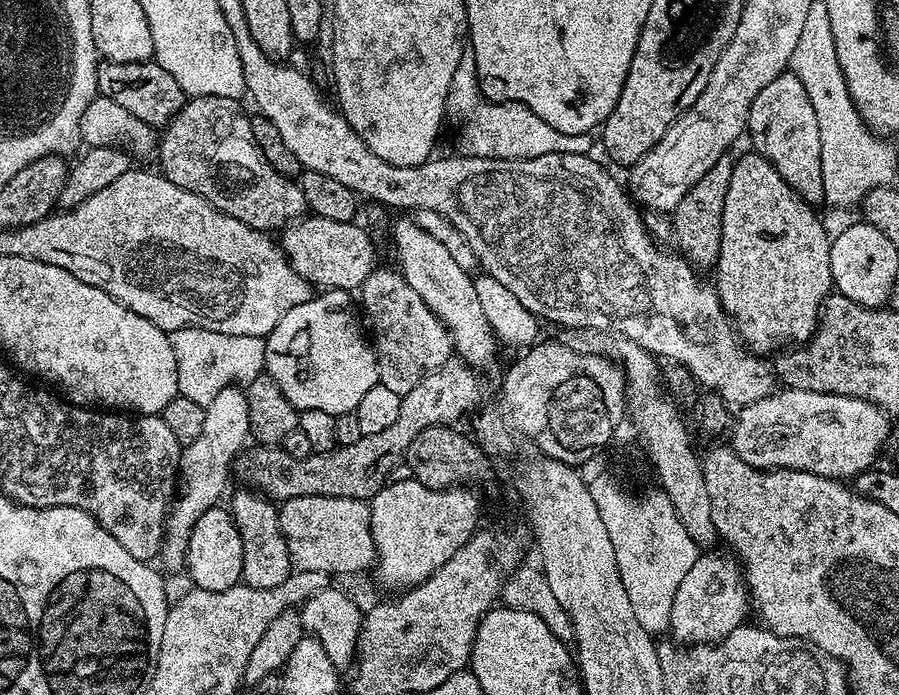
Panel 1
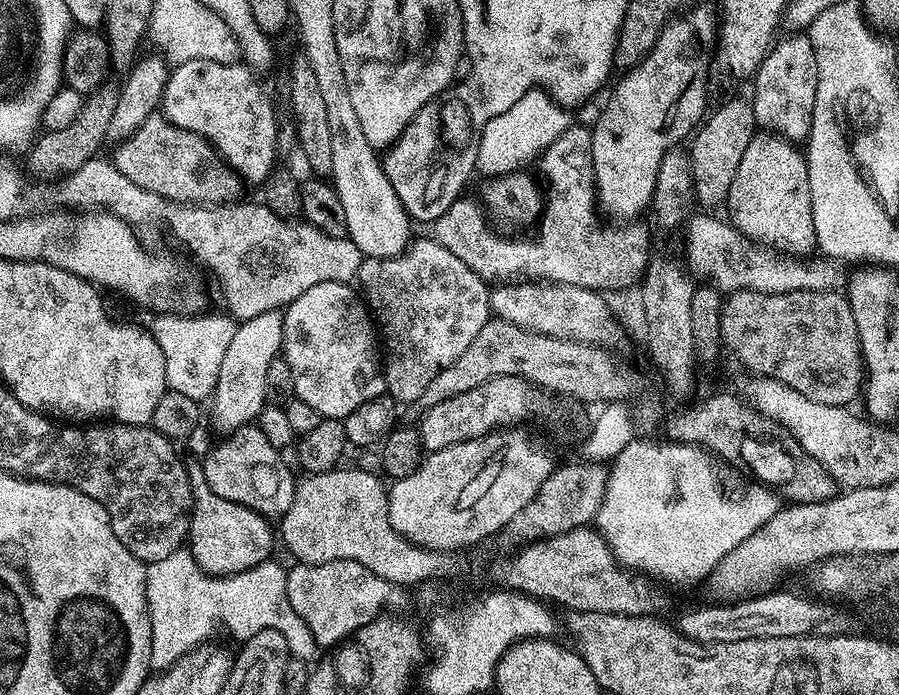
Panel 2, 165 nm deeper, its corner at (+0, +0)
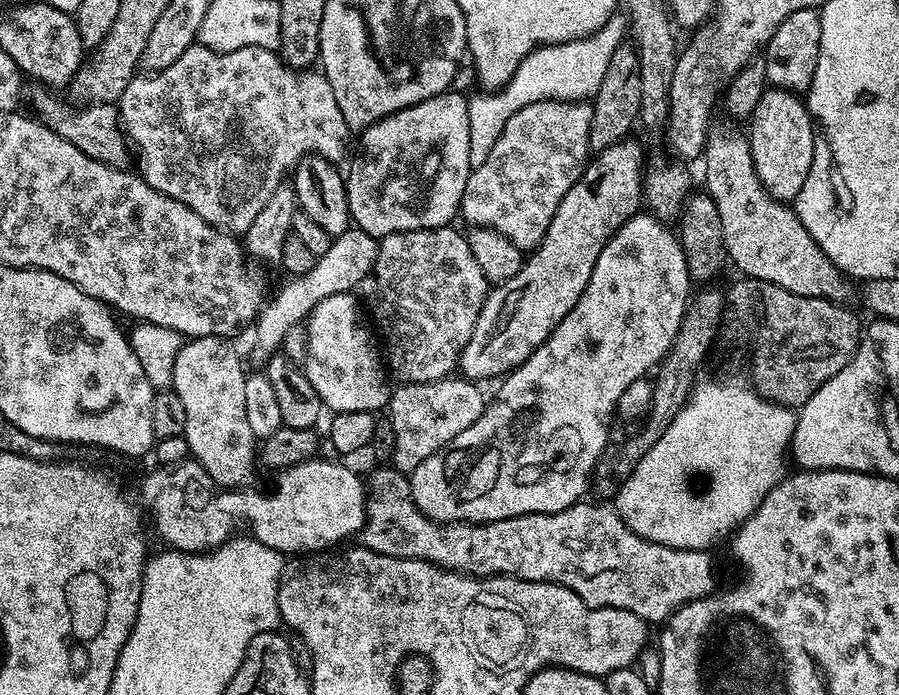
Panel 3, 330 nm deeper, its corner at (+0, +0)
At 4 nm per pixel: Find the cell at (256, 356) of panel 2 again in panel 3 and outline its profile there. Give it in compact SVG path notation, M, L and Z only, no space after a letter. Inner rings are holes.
M350 226L343 234L333 239L326 254L316 257L314 266L306 270L306 274L285 279L285 284L273 294L272 301L270 296L254 321L256 356L260 362L267 361L268 357L279 349L290 326L307 321L308 315L322 298L359 289L362 278L366 278L366 274L370 274L374 266L377 247L377 237L366 234L361 228Z

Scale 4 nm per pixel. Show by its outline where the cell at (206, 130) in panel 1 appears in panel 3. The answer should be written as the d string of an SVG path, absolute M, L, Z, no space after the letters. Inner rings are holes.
M40 90L32 96L32 108L35 119L41 120L50 130L54 130L66 142L74 142L82 154L94 158L111 168L127 169L130 164L130 141L120 127L118 108L115 103L89 104L84 107L75 103L67 104L62 95L52 90ZM80 107L80 108L75 108ZM36 111L36 112L35 112ZM129 160L129 164L128 164Z

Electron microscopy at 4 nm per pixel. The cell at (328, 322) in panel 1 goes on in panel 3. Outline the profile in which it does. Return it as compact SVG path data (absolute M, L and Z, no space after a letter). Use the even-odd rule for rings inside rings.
M352 292L330 294L314 306L306 321L308 333L302 367L325 409L333 413L362 410L376 414L388 407L390 376L377 337L369 321L360 320L360 312L362 316L361 301Z

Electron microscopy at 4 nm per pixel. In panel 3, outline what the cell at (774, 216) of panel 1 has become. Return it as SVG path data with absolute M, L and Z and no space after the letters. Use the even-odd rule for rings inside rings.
M770 86L762 98L758 98L758 106L754 106L750 117L751 124L752 129L747 129L746 135L763 186L774 199L795 201L806 182L806 174L810 174L816 153L818 132L807 103L797 93Z

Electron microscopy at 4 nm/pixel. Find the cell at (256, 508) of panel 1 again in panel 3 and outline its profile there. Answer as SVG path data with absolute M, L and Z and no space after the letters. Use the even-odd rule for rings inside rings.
M197 336L189 339L174 358L171 391L182 398L186 406L184 438L189 444L191 459L203 466L213 485L224 490L243 490L253 483L258 469L258 441L246 419L246 367L240 356L222 336Z

